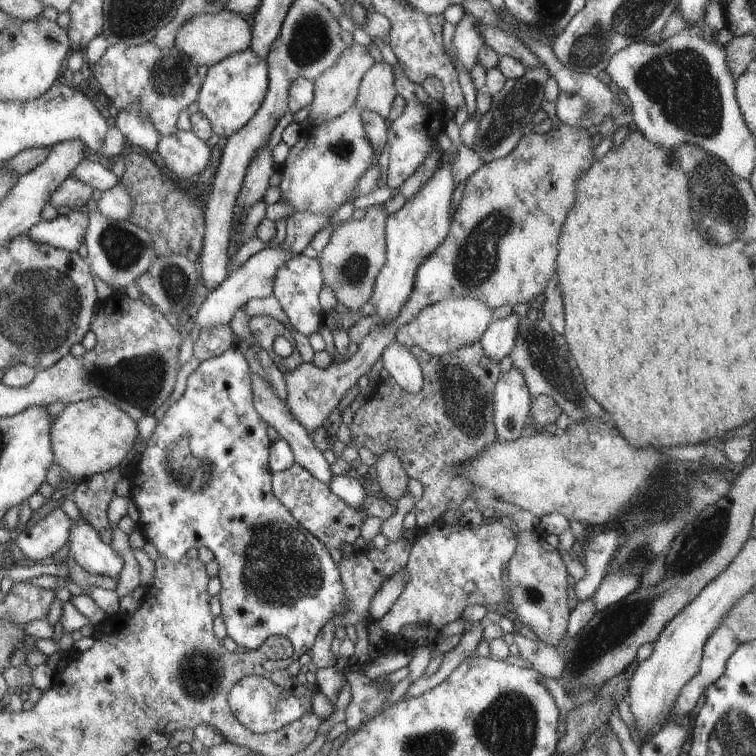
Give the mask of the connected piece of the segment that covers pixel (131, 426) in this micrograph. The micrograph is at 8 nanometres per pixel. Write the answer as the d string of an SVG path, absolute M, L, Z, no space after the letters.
M102 397L70 403L53 427L56 463L68 470L75 481L85 480L119 467L132 452L136 436L138 424L133 416L111 400Z

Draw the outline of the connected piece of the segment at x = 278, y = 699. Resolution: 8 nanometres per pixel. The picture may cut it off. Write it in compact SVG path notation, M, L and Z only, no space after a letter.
M250 675L240 679L232 687L228 700L230 700L231 708L240 724L250 729L250 732L261 735L262 733L277 731L288 723L296 722L297 719L312 710L311 698L318 692L318 689L316 685L311 684L307 684L306 688L308 688L308 692L303 697L295 697L268 677Z

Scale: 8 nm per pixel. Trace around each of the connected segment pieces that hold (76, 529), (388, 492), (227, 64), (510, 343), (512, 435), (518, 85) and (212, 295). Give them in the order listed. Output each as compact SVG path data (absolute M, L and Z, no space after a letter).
M86 519L73 521L70 555L85 570L119 578L124 570L124 558L111 545L104 542L99 530Z
M386 451L378 457L375 467L375 478L382 495L392 503L398 498L404 498L408 490L408 476L399 456L394 451Z
M250 46L207 68L207 75L198 96L199 110L208 117L214 133L219 137L229 137L240 131L257 114L269 86L269 62Z
M511 313L501 319L494 318L487 330L483 332L481 343L492 360L502 360L512 352L520 324L522 318L516 313Z
M514 366L511 367L495 384L495 412L493 418L495 427L499 430L500 441L513 441L520 437L522 428L529 420L528 414L530 414L531 410L531 400L532 396L522 371Z
M541 64L538 68L527 70L520 78L507 79L503 90L492 97L490 109L477 123L478 131L473 146L479 150L485 163L510 154L527 128L533 125L532 117L545 100L544 86L549 76L549 70Z
M282 245L268 246L248 258L246 262L228 275L213 291L207 294L201 304L196 323L204 327L213 327L219 324L230 324L234 313L242 308L251 298L262 298L273 294L277 272L286 265L296 254Z

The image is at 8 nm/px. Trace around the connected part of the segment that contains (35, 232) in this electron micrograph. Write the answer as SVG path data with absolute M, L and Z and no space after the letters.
M73 209L68 215L60 215L52 221L40 221L30 233L39 243L77 251L86 244L91 227L91 214Z

